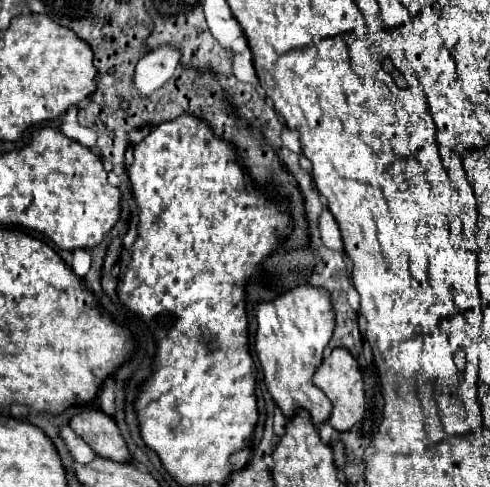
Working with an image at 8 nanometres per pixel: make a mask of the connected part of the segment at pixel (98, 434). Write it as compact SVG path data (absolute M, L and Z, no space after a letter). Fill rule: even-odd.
M84 409L72 415L70 427L96 451L96 455L110 457L114 461L130 459L130 453L114 419L100 409Z

